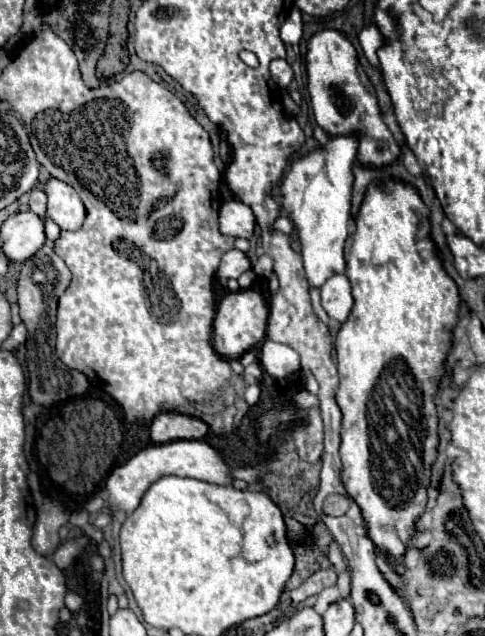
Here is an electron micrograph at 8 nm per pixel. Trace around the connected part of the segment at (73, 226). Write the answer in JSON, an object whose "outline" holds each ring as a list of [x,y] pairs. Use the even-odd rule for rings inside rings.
{"outline":[[[50,179],[46,185],[46,195],[48,195],[46,217],[52,219],[60,229],[78,231],[86,217],[86,209],[78,193],[64,181]]]}

